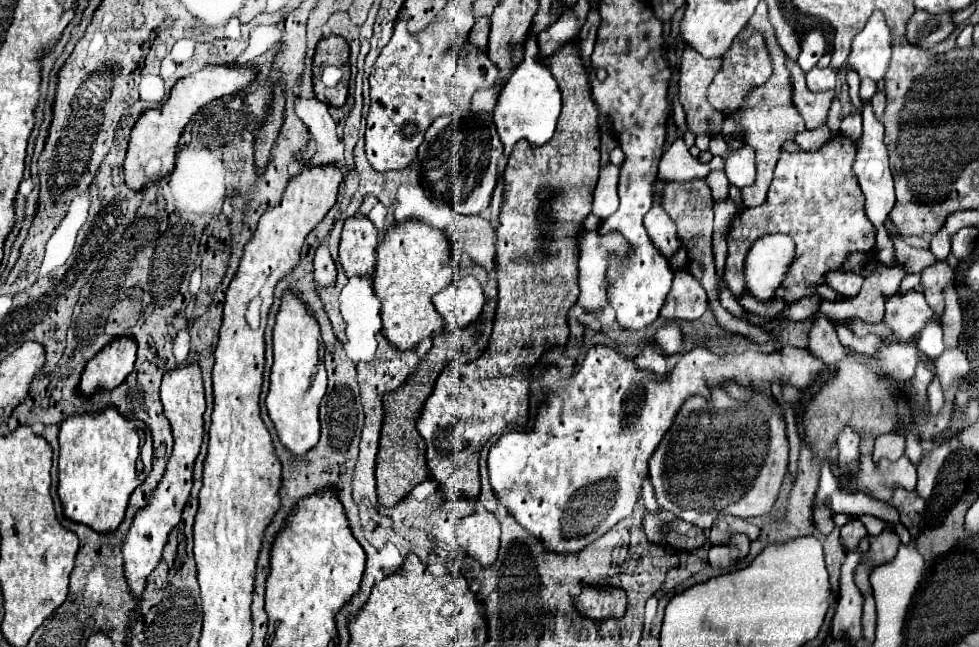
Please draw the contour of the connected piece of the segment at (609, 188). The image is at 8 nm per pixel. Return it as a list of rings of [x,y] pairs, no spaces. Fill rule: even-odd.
[[[608,164],[600,168],[600,178],[594,188],[594,204],[592,212],[604,220],[608,214],[618,210],[618,168]]]

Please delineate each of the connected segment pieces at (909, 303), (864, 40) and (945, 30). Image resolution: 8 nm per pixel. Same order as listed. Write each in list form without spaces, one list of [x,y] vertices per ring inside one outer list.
[[[910,290],[906,294],[894,294],[886,300],[884,324],[888,324],[904,342],[918,336],[920,330],[934,318],[936,314],[926,304],[922,292]]]
[[[874,12],[860,34],[852,40],[852,52],[848,56],[848,64],[858,70],[860,78],[880,80],[892,56],[892,36],[886,24],[884,12]]]
[[[916,10],[912,20],[908,22],[908,32],[906,38],[910,44],[930,50],[938,42],[946,40],[958,26],[952,20],[954,14],[928,14]]]

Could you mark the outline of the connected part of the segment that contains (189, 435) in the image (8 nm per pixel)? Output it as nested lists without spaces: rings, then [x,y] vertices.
[[[192,362],[192,364],[184,364],[184,366],[178,366],[178,368],[172,368],[170,372],[166,372],[162,378],[162,386],[160,386],[160,400],[164,406],[164,414],[172,426],[174,450],[172,450],[172,456],[164,470],[164,476],[160,478],[156,490],[148,498],[148,504],[136,512],[134,522],[122,544],[126,580],[128,580],[134,596],[140,596],[144,592],[144,582],[146,582],[148,574],[158,566],[158,562],[162,558],[162,548],[168,540],[168,534],[180,522],[182,510],[190,498],[192,468],[194,468],[194,460],[202,446],[202,436],[204,436],[202,414],[206,410],[200,366],[196,362]]]

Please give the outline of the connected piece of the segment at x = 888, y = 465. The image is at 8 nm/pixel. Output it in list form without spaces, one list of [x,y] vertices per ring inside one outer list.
[[[860,454],[860,466],[856,474],[844,476],[838,468],[838,462],[832,462],[830,470],[842,486],[842,490],[850,494],[864,492],[882,502],[888,502],[894,488],[898,486],[904,490],[916,488],[916,466],[906,456],[902,456],[898,462],[880,460],[878,464],[874,464],[872,456]]]

